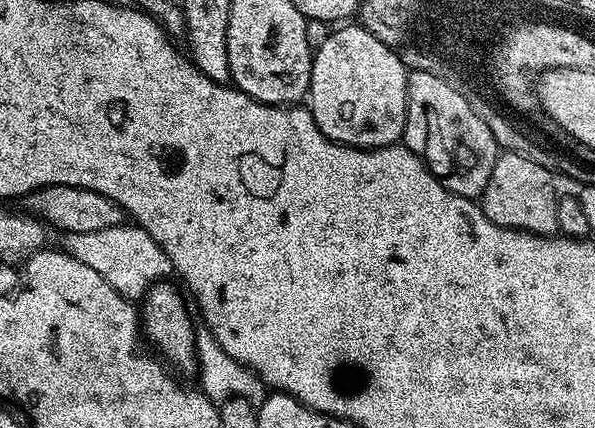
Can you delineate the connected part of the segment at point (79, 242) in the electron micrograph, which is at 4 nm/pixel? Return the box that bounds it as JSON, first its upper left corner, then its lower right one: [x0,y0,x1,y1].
[65,221,172,301]

